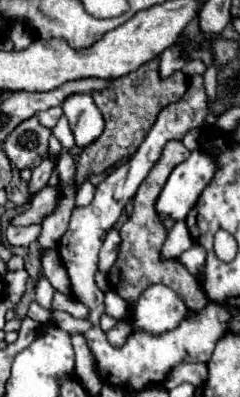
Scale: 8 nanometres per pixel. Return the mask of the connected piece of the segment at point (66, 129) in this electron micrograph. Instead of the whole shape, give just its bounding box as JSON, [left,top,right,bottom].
[52,116,74,148]

